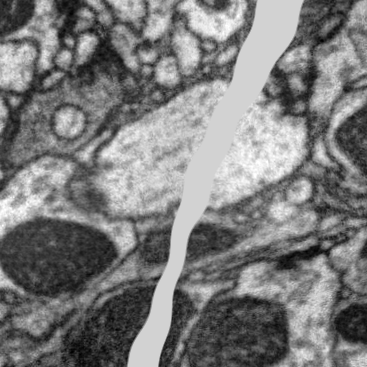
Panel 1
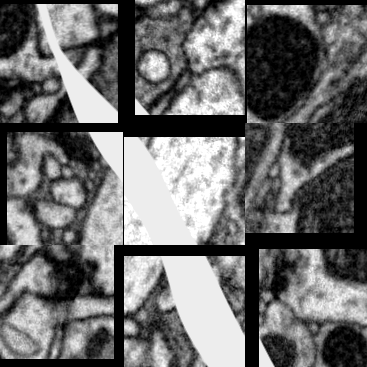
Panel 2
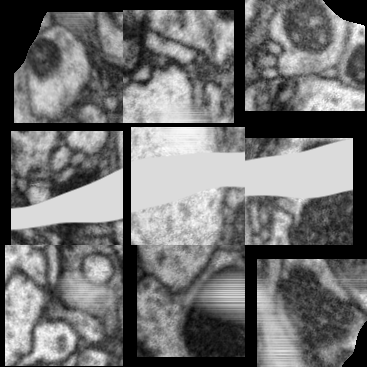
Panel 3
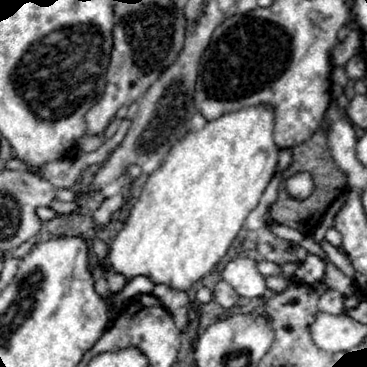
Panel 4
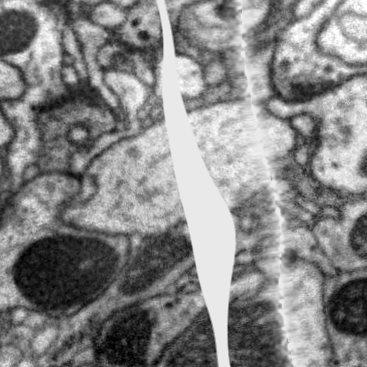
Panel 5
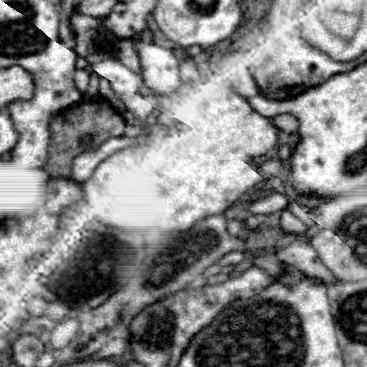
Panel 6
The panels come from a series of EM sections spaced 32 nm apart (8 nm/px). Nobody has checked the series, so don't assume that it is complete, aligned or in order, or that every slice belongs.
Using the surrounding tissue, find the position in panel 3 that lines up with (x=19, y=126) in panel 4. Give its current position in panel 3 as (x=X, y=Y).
(x=344, y=103)

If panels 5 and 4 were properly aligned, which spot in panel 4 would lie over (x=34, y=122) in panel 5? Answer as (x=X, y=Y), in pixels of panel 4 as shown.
(x=344, y=176)

